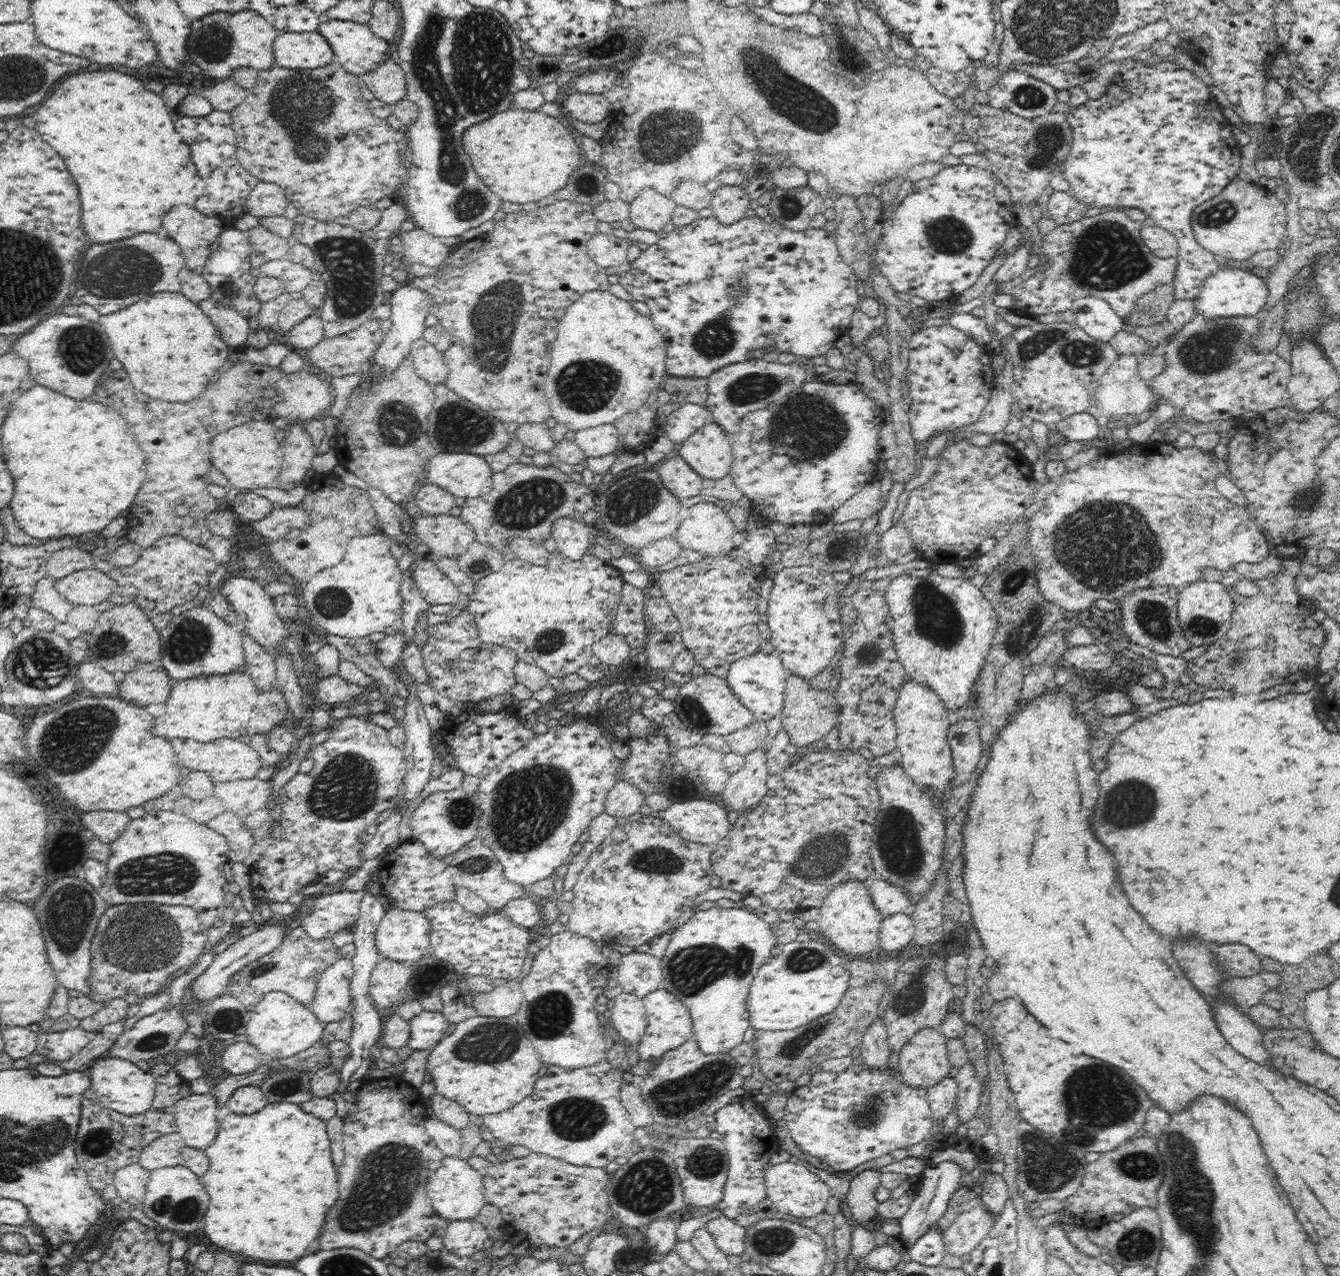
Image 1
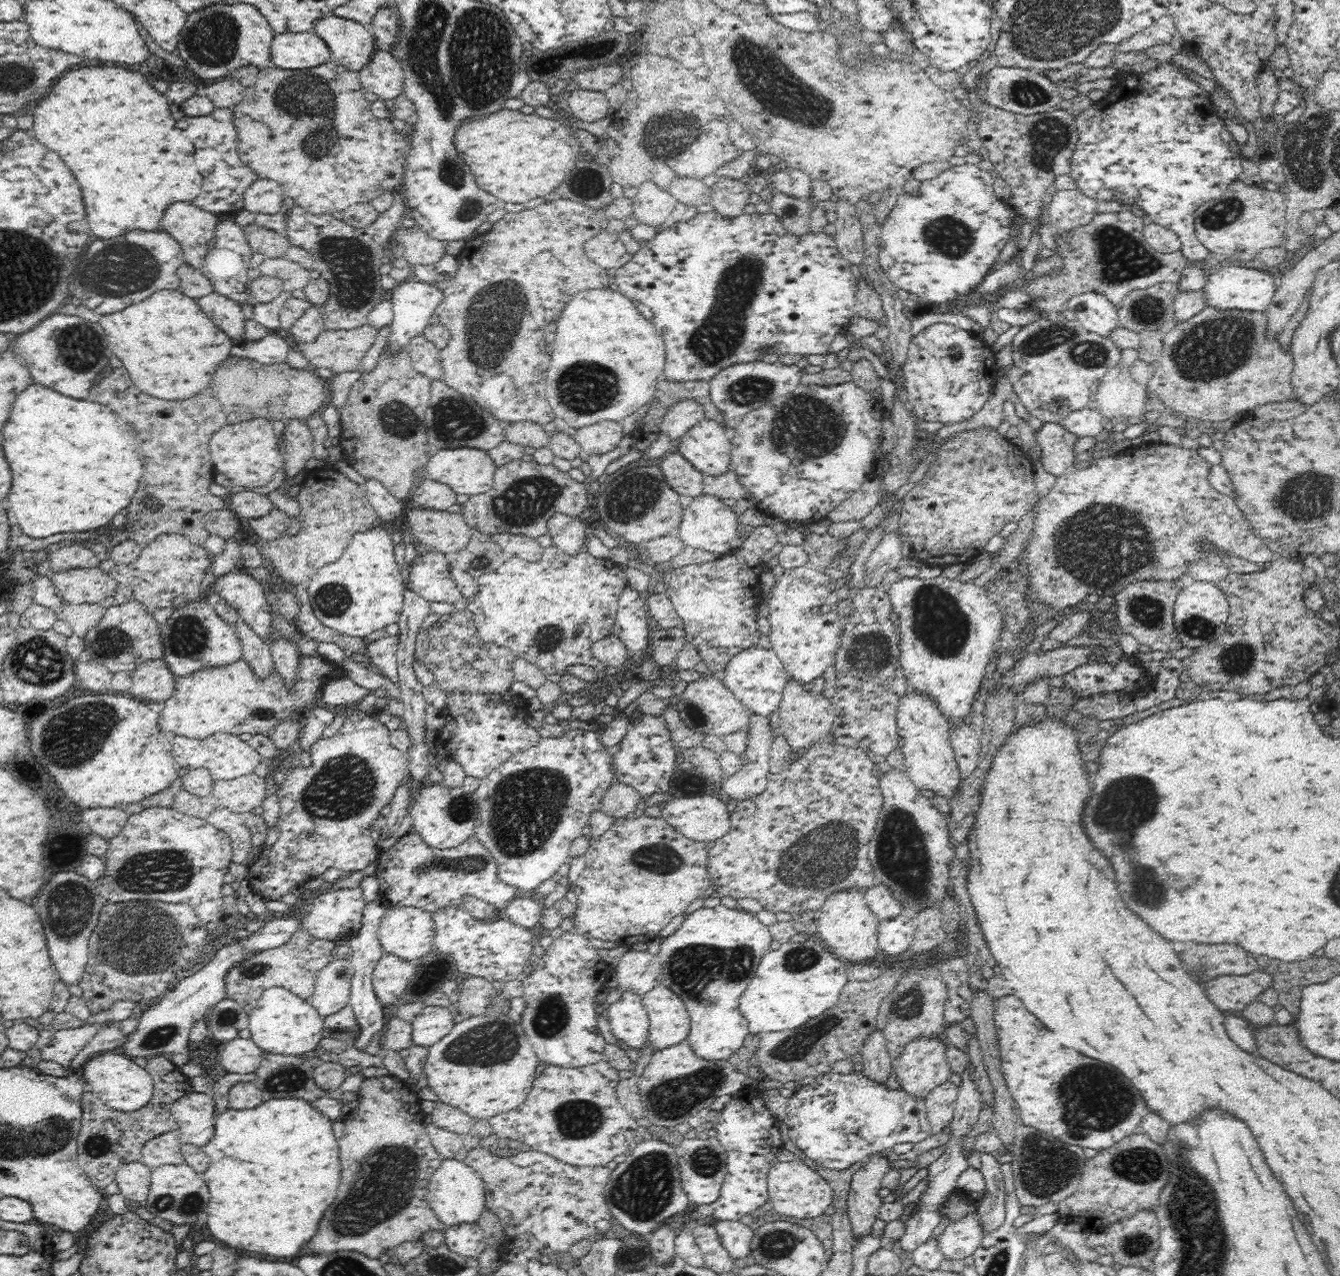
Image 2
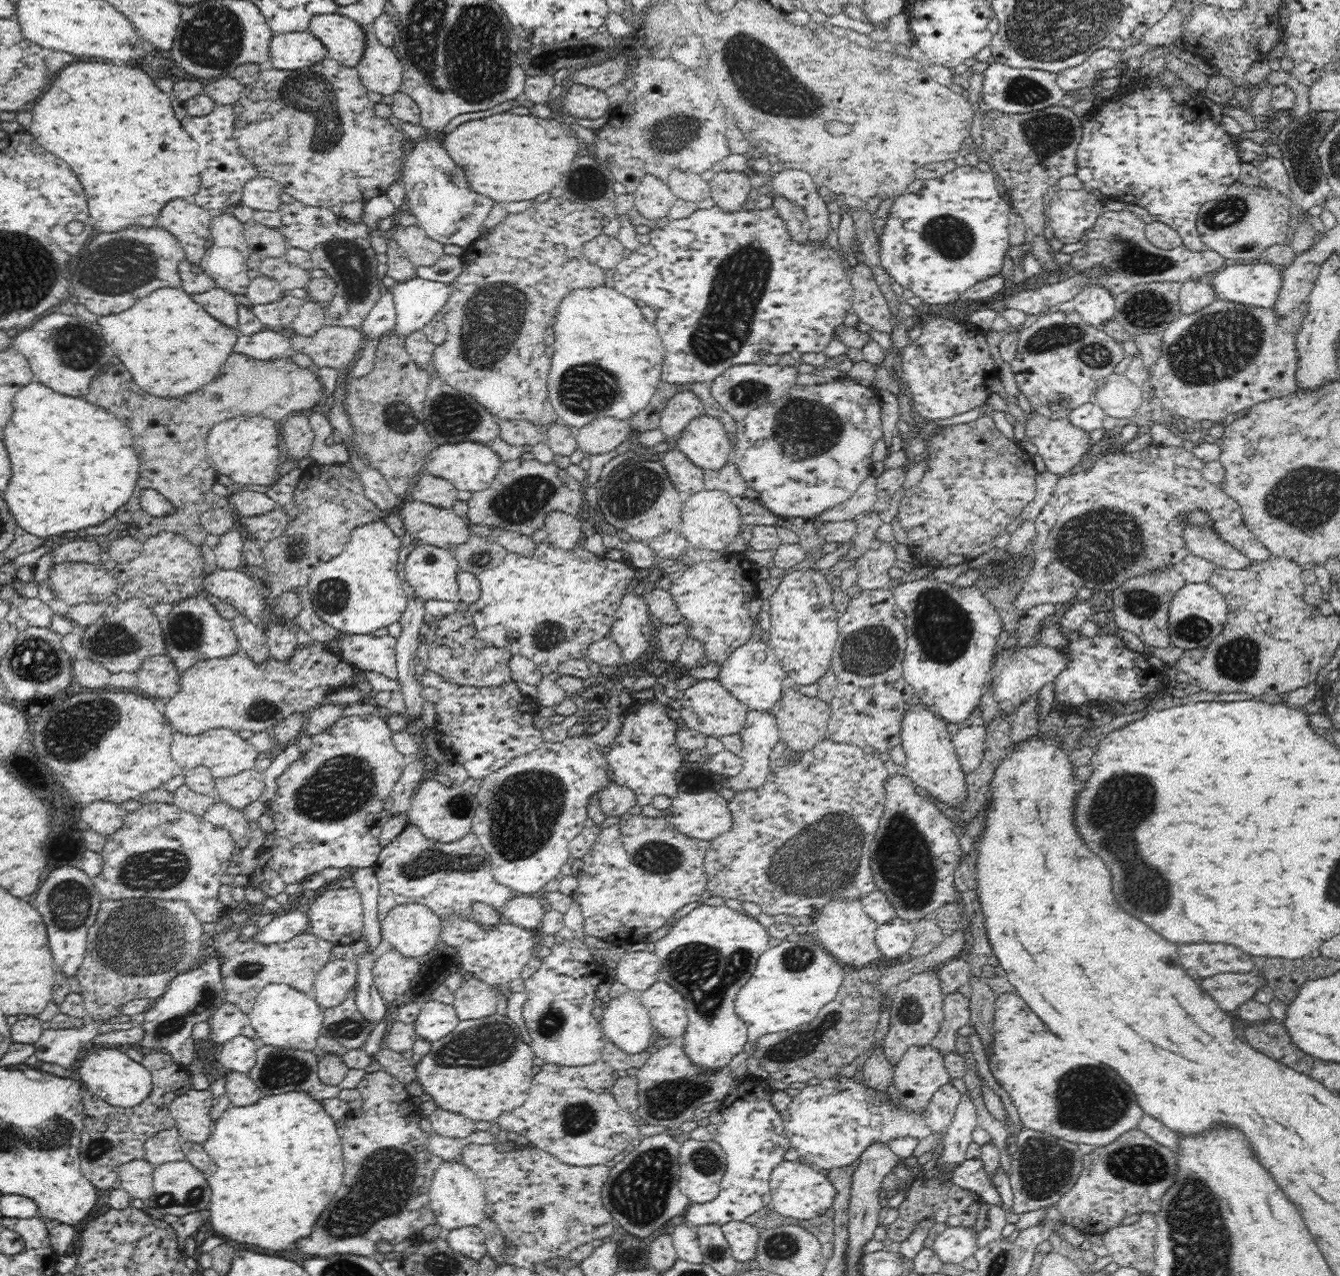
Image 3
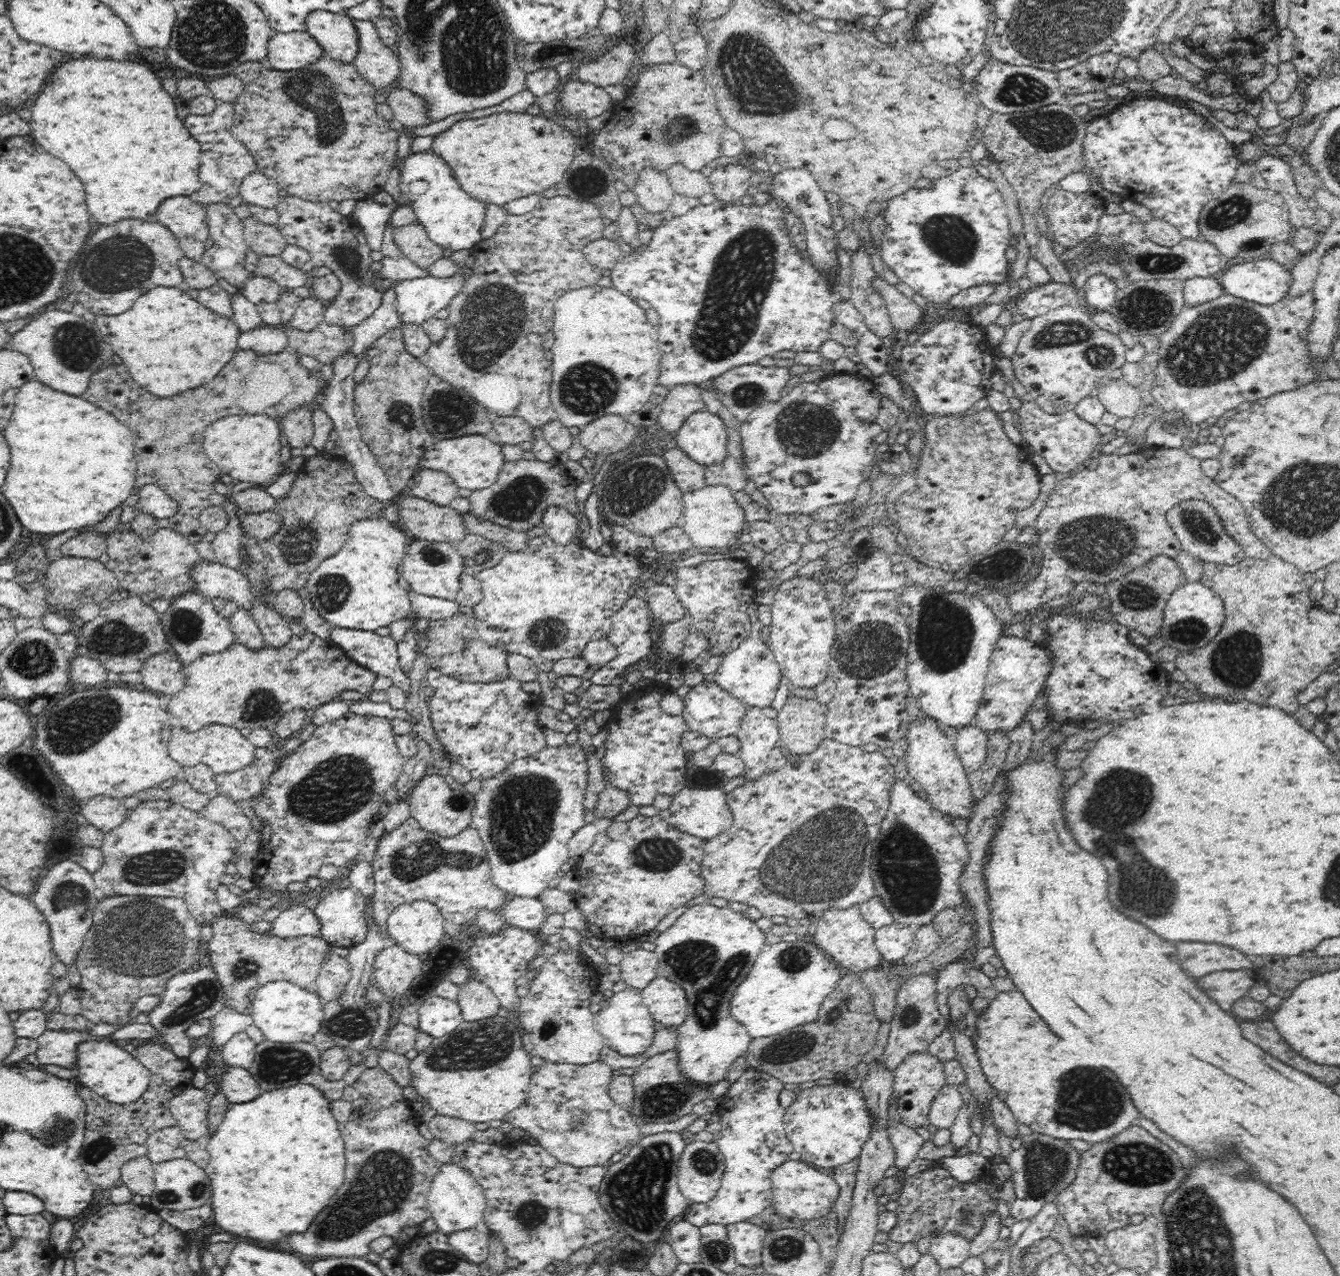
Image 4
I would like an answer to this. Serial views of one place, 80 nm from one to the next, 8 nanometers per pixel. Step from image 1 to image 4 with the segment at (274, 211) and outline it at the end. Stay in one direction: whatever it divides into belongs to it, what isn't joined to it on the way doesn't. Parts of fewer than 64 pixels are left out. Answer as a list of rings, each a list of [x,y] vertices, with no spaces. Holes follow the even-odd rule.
[[[256,170],[242,181],[239,194],[246,205],[274,209],[280,198],[278,196],[279,189],[276,179]]]

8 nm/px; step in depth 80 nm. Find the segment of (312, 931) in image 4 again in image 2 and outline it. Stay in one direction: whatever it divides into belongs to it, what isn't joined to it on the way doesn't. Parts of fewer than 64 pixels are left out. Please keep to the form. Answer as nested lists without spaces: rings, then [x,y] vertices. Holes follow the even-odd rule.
[[[292,912],[282,919],[268,920],[264,918],[264,925],[257,931],[248,934],[243,939],[230,943],[217,950],[202,970],[187,975],[175,986],[173,990],[167,990],[158,999],[157,1003],[144,1010],[136,1029],[127,1033],[127,1042],[118,1048],[118,1052],[124,1057],[150,1059],[158,1055],[170,1057],[173,1063],[181,1068],[188,1063],[191,1056],[189,1035],[192,1024],[203,1021],[206,1014],[218,1003],[227,997],[226,976],[236,965],[251,959],[252,955],[263,950],[270,950],[288,942],[289,938],[301,928],[301,916]]]

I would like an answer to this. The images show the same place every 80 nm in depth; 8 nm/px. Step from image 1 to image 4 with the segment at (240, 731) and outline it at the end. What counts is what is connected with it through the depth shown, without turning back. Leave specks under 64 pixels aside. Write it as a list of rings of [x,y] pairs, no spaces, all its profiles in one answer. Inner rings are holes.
[[[307,633],[303,638],[292,638],[282,649],[250,651],[242,644],[232,644],[224,652],[191,662],[184,677],[186,684],[171,696],[167,711],[179,720],[182,729],[196,732],[209,724],[270,730],[291,710],[315,710],[348,690],[372,691],[376,673],[358,665],[331,642]]]

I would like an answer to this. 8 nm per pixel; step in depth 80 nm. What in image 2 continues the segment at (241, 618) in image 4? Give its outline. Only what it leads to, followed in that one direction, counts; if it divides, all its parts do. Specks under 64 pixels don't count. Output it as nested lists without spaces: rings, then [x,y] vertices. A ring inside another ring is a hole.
[[[242,619],[236,624],[236,633],[242,644],[243,659],[258,679],[268,678],[275,670],[269,642],[259,638]]]

